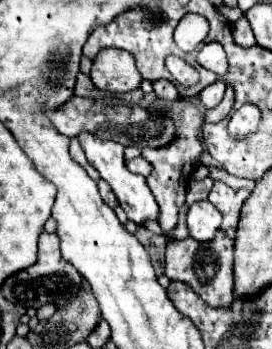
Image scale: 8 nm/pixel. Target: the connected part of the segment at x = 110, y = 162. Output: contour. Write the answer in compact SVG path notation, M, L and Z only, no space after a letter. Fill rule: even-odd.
M81 133L79 143L81 143L81 147L87 155L87 161L99 171L101 179L105 179L109 183L109 187L113 189L113 193L117 195L117 201L123 207L123 211L127 213L129 221L133 221L137 225L145 225L147 221L157 221L159 209L157 209L155 199L151 197L151 191L147 187L145 177L135 175L135 173L127 171L127 167L125 167L125 157L123 157L125 147L115 143L115 141L103 141L103 139L99 139L97 135L91 135L91 133Z

